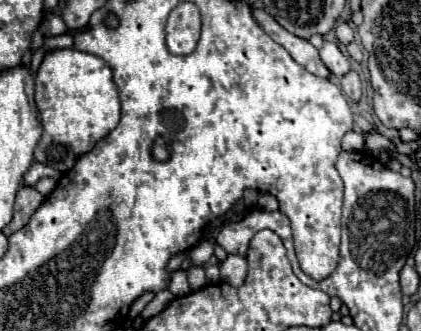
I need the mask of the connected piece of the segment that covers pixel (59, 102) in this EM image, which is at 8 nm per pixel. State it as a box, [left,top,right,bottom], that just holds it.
[35,48,121,172]

